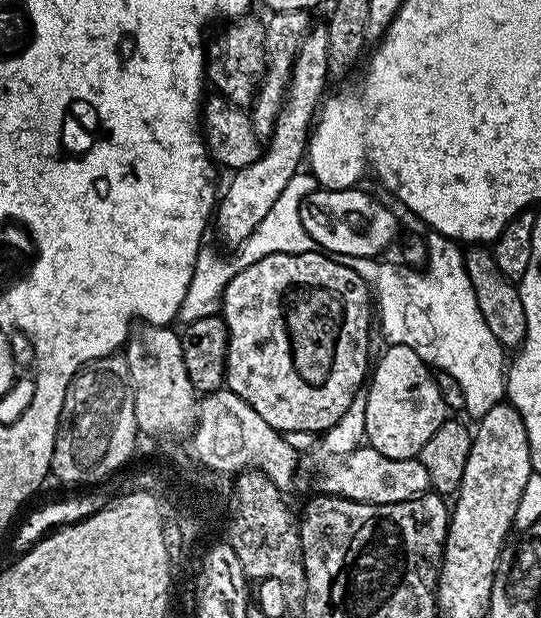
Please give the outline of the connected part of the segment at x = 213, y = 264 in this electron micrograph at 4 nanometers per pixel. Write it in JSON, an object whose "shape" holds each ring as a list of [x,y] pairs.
{"shape":[[[294,180],[283,188],[283,193],[279,195],[279,200],[271,207],[271,212],[267,212],[267,217],[251,236],[236,251],[233,259],[220,258],[215,251],[203,248],[199,252],[197,262],[193,266],[191,284],[187,288],[187,296],[183,296],[183,304],[179,308],[176,321],[181,324],[188,324],[206,318],[212,314],[217,314],[221,295],[225,292],[225,286],[243,268],[255,264],[255,260],[263,260],[263,256],[268,254],[302,254],[314,249],[311,236],[307,236],[307,228],[303,228],[301,219],[301,207],[307,197],[306,187],[300,186],[300,181]]]}

